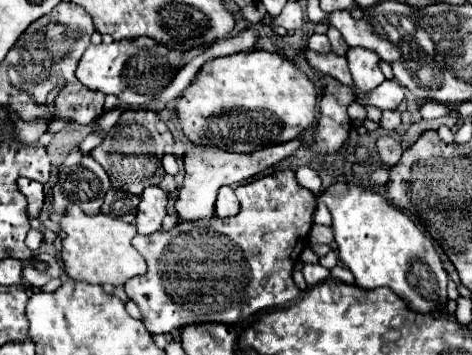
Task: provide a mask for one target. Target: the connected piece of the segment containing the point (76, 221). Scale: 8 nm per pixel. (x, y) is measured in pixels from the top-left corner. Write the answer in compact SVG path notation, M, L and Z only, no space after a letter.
M70 207L60 219L60 229L66 233L62 241L62 265L70 279L98 285L124 285L128 279L146 273L146 261L142 261L142 255L130 243L136 235L132 223L106 217L104 213L90 217L84 215L82 209Z

